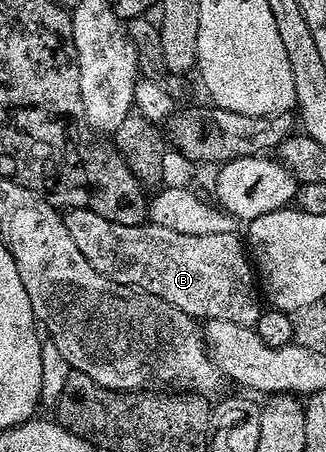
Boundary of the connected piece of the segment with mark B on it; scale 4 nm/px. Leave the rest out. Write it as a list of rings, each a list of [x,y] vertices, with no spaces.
[[[85,209],[67,210],[63,218],[66,231],[70,231],[90,267],[111,281],[129,285],[141,293],[158,295],[158,299],[166,299],[166,303],[174,303],[186,315],[205,322],[225,321],[249,327],[258,323],[262,293],[245,242],[241,238],[239,241],[236,233],[182,235],[182,231],[170,231],[170,227],[151,223],[114,223]]]

